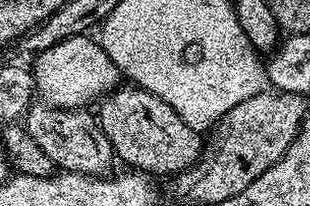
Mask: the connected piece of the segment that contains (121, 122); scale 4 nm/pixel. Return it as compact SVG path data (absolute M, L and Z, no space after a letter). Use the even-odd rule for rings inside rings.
M120 86L102 97L97 104L97 119L101 130L105 130L105 138L109 138L112 153L118 159L120 156L127 163L128 169L138 169L140 173L150 174L152 177L174 177L187 171L192 164L199 163L199 157L203 154L204 137L197 130L193 130L193 126L189 126L189 122L185 122L181 114L177 114L177 110L173 110L169 102L138 86Z

